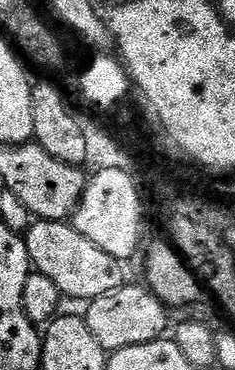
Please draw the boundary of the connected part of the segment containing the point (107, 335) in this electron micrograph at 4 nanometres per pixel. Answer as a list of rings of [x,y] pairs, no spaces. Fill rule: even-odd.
[[[124,283],[108,295],[100,295],[85,306],[84,316],[92,335],[104,347],[107,354],[120,351],[124,347],[140,347],[140,343],[152,343],[163,336],[166,329],[168,309],[145,284]]]

